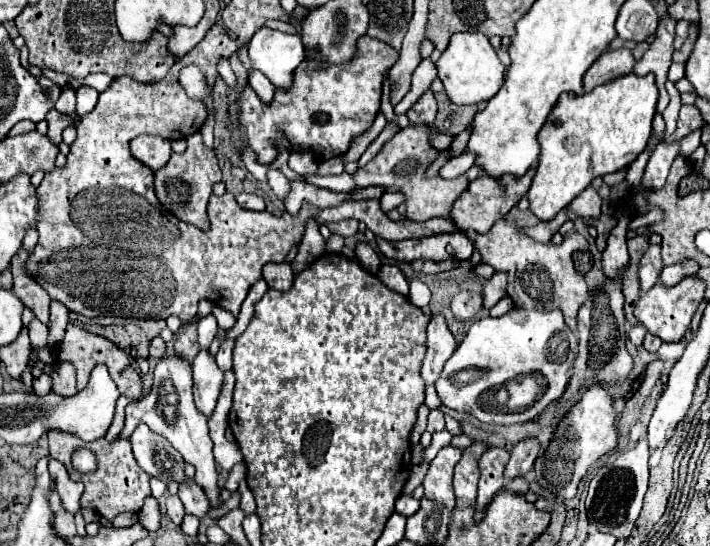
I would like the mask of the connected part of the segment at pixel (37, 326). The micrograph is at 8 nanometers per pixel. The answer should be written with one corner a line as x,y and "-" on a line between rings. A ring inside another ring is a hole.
33,320
29,326
29,338
31,338
31,346
33,348
45,348
47,344
47,336
49,336
49,328
45,324
41,324
39,320

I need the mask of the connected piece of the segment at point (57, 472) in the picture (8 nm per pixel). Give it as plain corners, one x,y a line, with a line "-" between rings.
49,458
49,472
53,476
53,484
55,484
55,490
59,492
61,496
61,502
63,502
63,508
67,512
71,512
73,516
81,510
81,494
83,494
83,486
81,482
73,482
65,470
65,466
55,460
55,458

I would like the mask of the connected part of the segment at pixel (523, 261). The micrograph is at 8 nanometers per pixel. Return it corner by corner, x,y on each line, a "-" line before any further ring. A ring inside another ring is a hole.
505,218
497,220
493,228
485,234
477,234
475,248
481,254
483,264
491,264
495,272
507,272
507,296
513,300
515,308
529,308
529,310
563,310
565,324
569,324
571,330
577,326
577,310
581,302
587,298
587,284
583,276
573,266
573,252
575,250
587,250
589,244
585,236
571,232
563,238
561,244
553,242
537,242
531,236
527,236
517,222
509,222

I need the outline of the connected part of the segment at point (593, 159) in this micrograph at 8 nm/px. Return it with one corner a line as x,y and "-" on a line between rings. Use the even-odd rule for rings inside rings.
633,72
583,96
563,92
539,132
541,154
527,194
533,214
543,222
551,220
597,176
627,168
647,146
657,100
659,92
653,74
635,76

